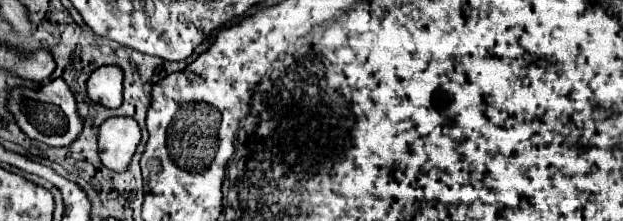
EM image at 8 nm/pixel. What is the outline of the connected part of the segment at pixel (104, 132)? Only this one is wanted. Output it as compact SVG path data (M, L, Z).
M111 117L99 127L99 155L107 169L127 171L141 141L141 129L131 117Z

